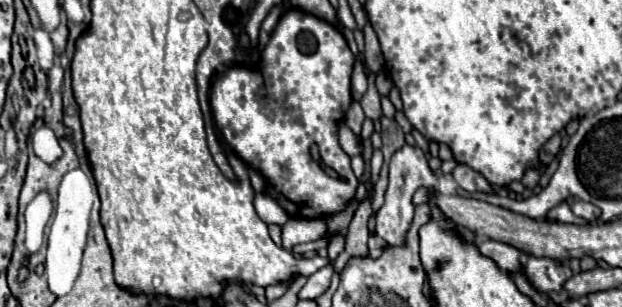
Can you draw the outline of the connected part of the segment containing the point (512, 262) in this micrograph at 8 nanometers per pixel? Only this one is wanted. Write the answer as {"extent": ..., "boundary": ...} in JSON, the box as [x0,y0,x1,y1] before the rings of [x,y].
{"extent":[478,239,520,273],"boundary":[[[486,239],[478,245],[478,251],[484,255],[484,257],[490,257],[502,271],[508,271],[508,273],[516,273],[520,271],[520,261],[518,261],[518,255],[520,251],[508,243],[502,243],[502,241],[494,241],[494,239]]]}

